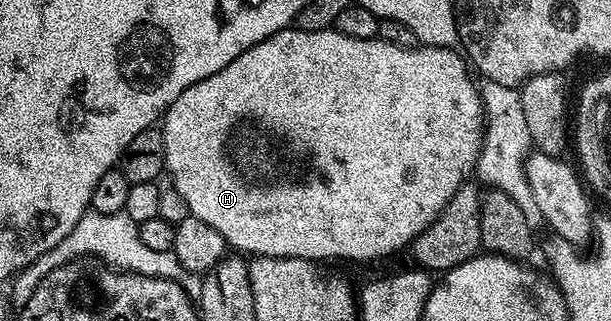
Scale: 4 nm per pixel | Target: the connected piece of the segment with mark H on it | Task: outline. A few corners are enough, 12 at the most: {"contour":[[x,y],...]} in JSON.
{"contour":[[282,29],[163,114],[190,216],[375,261],[482,146],[454,48]]}

